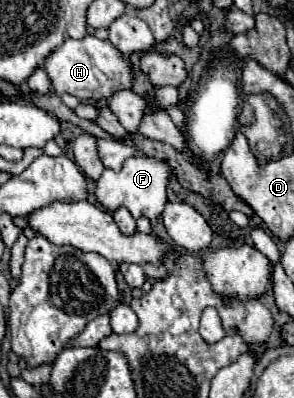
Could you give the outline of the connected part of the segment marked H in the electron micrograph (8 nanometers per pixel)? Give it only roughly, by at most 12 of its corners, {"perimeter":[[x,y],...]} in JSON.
{"perimeter":[[67,39],[45,59],[57,95],[111,99],[133,67],[111,41]]}

